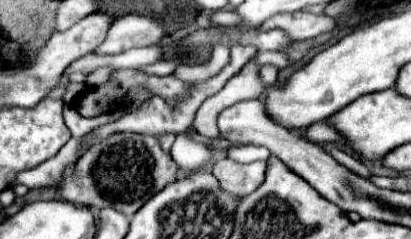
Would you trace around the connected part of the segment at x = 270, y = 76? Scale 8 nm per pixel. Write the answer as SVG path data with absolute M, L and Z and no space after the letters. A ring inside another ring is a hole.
M262 65L260 77L262 77L262 81L264 81L268 87L272 87L272 85L276 83L276 79L278 79L278 67L274 67L274 65Z

